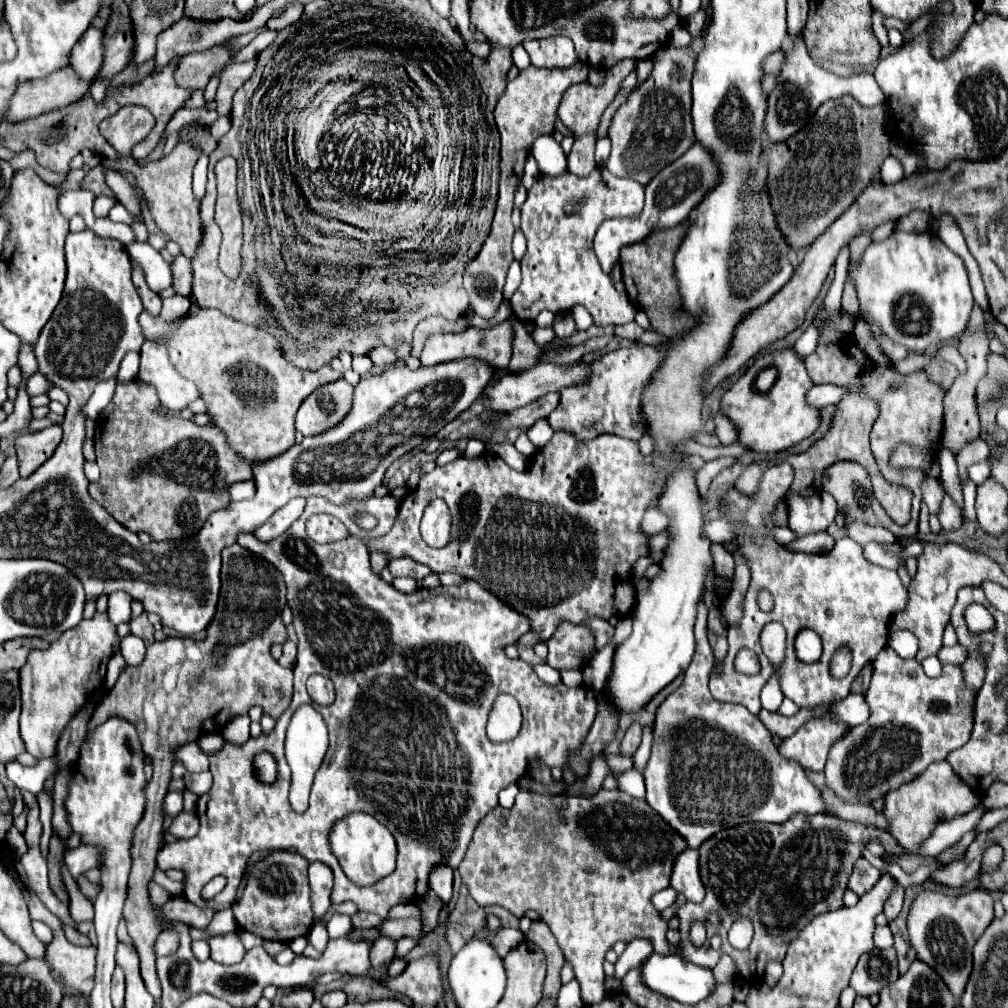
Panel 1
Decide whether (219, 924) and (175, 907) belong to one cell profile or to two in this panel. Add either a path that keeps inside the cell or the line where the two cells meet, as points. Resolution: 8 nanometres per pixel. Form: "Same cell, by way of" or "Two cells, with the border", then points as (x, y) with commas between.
Two cells, with the border (189, 927), (195, 927), (201, 930), (205, 929), (208, 925), (210, 925), (214, 915), (217, 912)

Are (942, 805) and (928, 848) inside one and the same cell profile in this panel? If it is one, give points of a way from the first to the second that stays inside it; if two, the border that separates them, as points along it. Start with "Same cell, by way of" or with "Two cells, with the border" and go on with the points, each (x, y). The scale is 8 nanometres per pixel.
Two cells, with the border (919, 854), (923, 842), (931, 837), (931, 834), (933, 834), (935, 828), (941, 822), (952, 820), (961, 814), (966, 814), (981, 800)

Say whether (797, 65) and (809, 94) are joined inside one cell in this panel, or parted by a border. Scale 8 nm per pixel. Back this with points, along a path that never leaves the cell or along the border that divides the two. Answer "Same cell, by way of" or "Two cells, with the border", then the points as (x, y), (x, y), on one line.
Same cell, by way of (801, 80)

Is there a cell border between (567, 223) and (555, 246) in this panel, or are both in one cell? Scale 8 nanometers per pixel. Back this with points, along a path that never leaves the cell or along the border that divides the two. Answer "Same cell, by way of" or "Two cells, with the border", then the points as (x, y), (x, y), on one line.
Same cell, by way of (556, 234)

